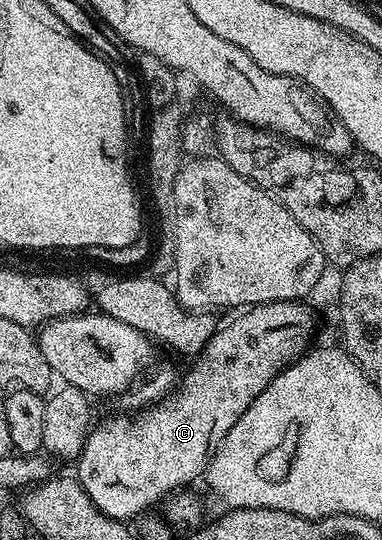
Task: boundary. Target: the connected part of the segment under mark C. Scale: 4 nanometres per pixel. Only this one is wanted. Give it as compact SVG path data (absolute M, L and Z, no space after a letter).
M281 301L280 303L259 303L255 307L246 308L228 327L220 326L215 332L215 336L210 339L199 352L194 360L195 365L188 371L187 376L182 376L181 382L177 389L172 390L166 399L160 399L158 403L140 410L138 413L123 413L127 415L119 415L116 419L107 419L103 424L96 426L94 430L87 436L87 441L83 445L83 450L77 456L77 464L79 463L79 472L77 478L79 484L85 489L85 493L89 495L93 501L93 505L97 509L101 509L101 513L105 513L111 519L121 519L124 521L134 520L136 517L142 516L144 512L155 502L166 500L172 493L178 492L186 483L191 483L195 478L202 476L207 470L207 464L211 462L212 454L216 447L219 446L221 440L227 436L229 429L233 429L233 425L237 425L237 421L245 413L245 409L249 409L249 405L253 405L253 401L257 401L257 397L261 397L263 390L274 381L278 375L290 367L300 355L304 354L312 346L311 334L315 331L315 315L307 308L308 304L303 301Z

